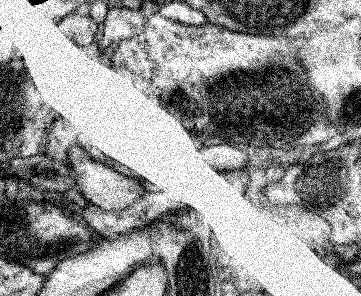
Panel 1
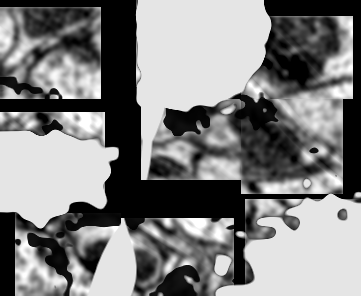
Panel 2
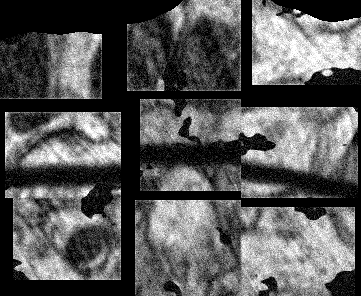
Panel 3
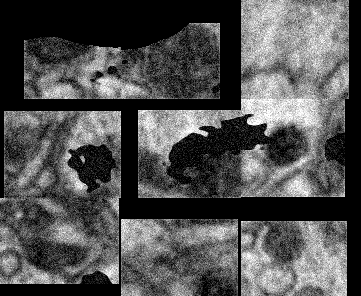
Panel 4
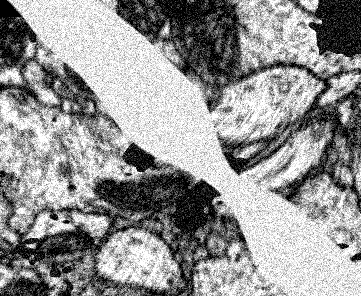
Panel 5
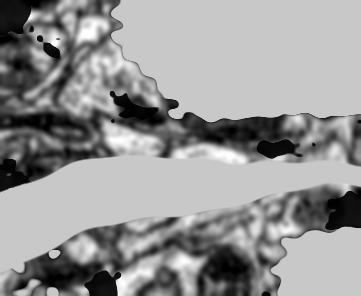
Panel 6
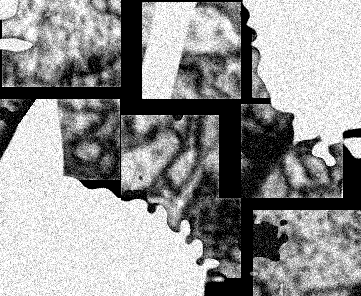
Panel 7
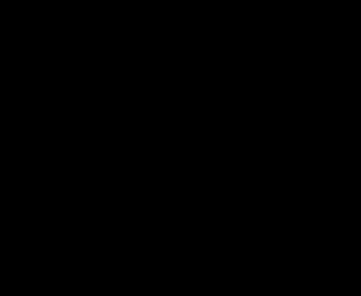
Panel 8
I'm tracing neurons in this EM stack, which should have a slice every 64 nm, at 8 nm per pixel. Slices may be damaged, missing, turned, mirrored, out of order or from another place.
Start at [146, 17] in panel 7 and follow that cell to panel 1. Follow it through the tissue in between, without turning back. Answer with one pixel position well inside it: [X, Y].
[104, 187]

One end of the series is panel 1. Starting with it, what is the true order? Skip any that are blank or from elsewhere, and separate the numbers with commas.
1, 6, 4, 2, 3, 5, 7

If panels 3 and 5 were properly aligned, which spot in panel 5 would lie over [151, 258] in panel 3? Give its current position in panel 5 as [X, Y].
[105, 285]

